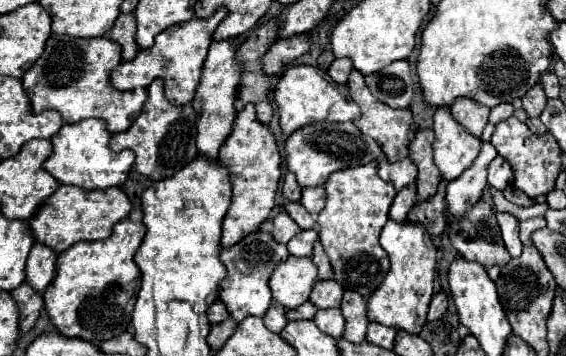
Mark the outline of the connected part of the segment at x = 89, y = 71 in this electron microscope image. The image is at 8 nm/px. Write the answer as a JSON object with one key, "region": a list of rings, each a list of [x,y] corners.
{"region":[[[51,34],[43,54],[39,56],[39,60],[25,72],[25,76],[21,78],[23,88],[31,100],[31,108],[35,114],[41,114],[43,110],[57,110],[63,116],[63,122],[73,124],[73,122],[81,122],[85,118],[103,118],[107,122],[109,132],[117,134],[127,130],[139,116],[139,112],[143,110],[143,104],[147,100],[147,88],[137,88],[137,90],[129,90],[129,92],[117,92],[111,82],[109,82],[109,74],[121,64],[121,46],[115,40],[107,40],[103,38],[73,38],[67,34]]]}

